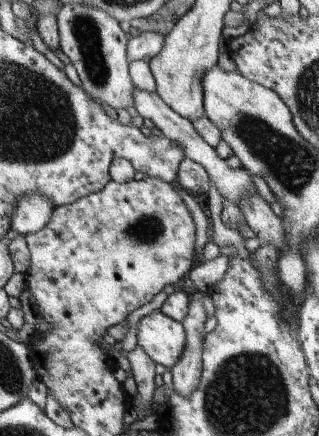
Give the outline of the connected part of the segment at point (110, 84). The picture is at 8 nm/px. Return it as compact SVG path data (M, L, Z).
M66 4L57 14L57 29L60 47L70 58L73 67L82 82L84 92L98 104L107 104L114 110L124 109L134 105L134 85L129 72L126 46L128 36L120 28L118 20L90 6L82 4Z

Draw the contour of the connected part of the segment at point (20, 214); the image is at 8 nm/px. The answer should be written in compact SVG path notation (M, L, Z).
M40 194L34 196L20 196L14 204L14 212L10 216L10 229L24 237L27 234L38 232L50 222L54 204Z

